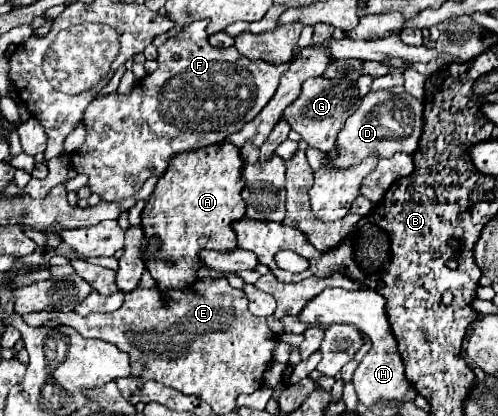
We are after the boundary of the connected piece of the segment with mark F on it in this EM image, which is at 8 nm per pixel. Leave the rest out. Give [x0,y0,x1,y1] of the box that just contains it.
[70,20,288,200]

